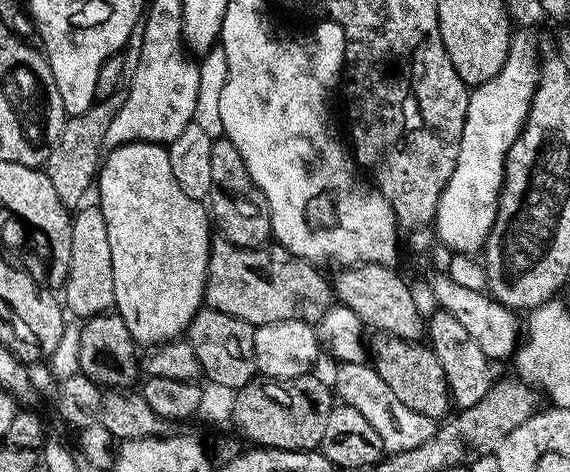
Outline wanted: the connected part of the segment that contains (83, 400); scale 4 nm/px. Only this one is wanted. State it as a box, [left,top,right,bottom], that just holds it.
[56,374,165,441]

